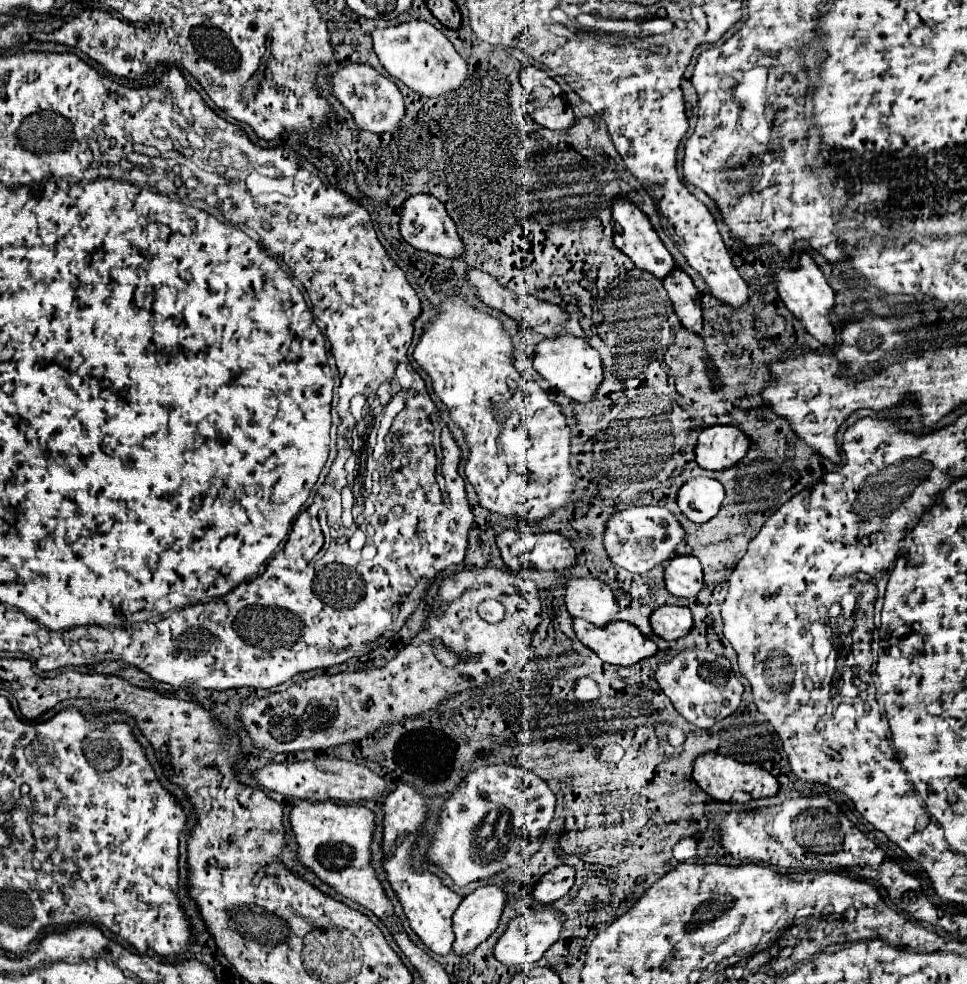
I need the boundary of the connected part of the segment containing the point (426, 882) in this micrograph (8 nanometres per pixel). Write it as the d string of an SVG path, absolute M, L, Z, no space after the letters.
M400 783L386 799L384 799L384 845L382 851L386 855L384 869L388 873L388 881L398 893L398 899L404 907L404 913L410 921L412 931L424 941L428 949L438 955L446 955L452 951L454 933L452 933L452 913L460 905L462 897L448 889L442 879L430 871L412 867L412 849L418 843L418 827L428 819L430 807L422 793L414 785Z

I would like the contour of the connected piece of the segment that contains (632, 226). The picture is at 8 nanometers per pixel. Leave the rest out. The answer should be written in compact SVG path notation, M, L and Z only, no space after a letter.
M624 199L614 201L614 205L612 205L612 227L614 227L614 243L616 243L616 247L620 251L624 251L638 269L644 269L644 271L652 273L658 279L664 279L674 271L676 263L674 263L672 255L664 247L658 233L652 229L648 217L634 203L624 201Z

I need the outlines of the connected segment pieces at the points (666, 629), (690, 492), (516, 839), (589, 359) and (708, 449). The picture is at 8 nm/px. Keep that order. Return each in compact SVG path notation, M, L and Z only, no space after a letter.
M666 605L656 609L650 615L650 623L656 635L660 635L666 641L678 641L686 637L692 631L694 619L692 611L688 607L678 607L678 605Z
M696 477L682 485L678 493L680 511L694 523L708 523L718 515L724 501L724 487L710 477Z
M490 765L486 769L478 769L466 777L466 785L458 787L454 795L444 803L440 825L436 829L432 847L428 849L426 857L432 863L438 863L448 877L464 887L478 879L488 879L498 871L504 871L512 865L526 863L542 845L544 835L548 831L548 825L554 817L554 803L556 797L548 783L534 775L532 771L526 771L518 765Z
M574 335L540 341L534 351L534 369L546 381L550 381L550 385L554 389L558 389L560 393L564 393L566 397L570 397L582 405L594 401L596 391L600 389L600 385L604 381L604 365L602 365L600 353L596 349L592 349L584 339L574 337Z
M736 425L706 427L696 443L696 463L702 469L724 471L736 465L750 449L750 437Z

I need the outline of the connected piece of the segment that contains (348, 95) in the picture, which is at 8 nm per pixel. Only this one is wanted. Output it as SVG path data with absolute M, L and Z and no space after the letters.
M352 63L336 71L332 75L332 93L342 101L342 105L352 113L358 127L364 131L372 131L372 133L394 131L398 121L406 115L406 105L400 89L370 65Z

